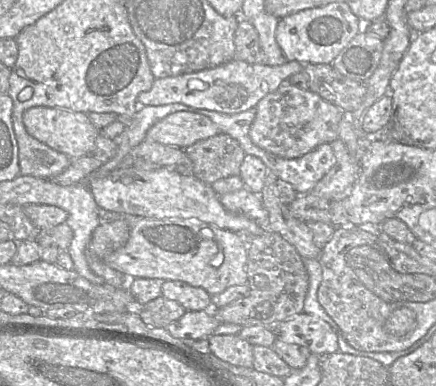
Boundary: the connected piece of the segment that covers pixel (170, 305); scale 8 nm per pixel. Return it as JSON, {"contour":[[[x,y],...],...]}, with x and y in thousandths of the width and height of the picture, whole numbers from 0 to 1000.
{"contour":[[[374,767],[312,798],[328,834],[346,850],[381,850],[429,808],[413,785]]]}

